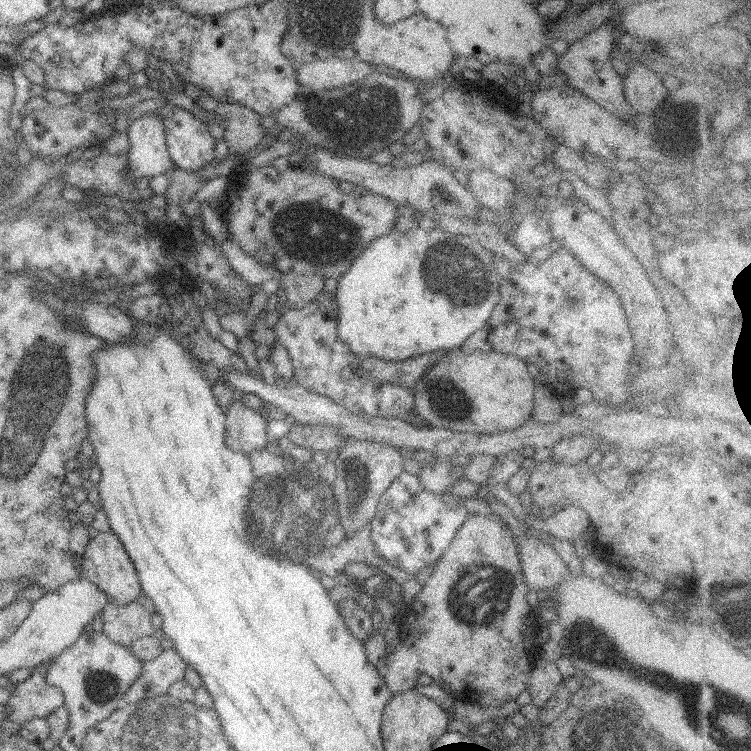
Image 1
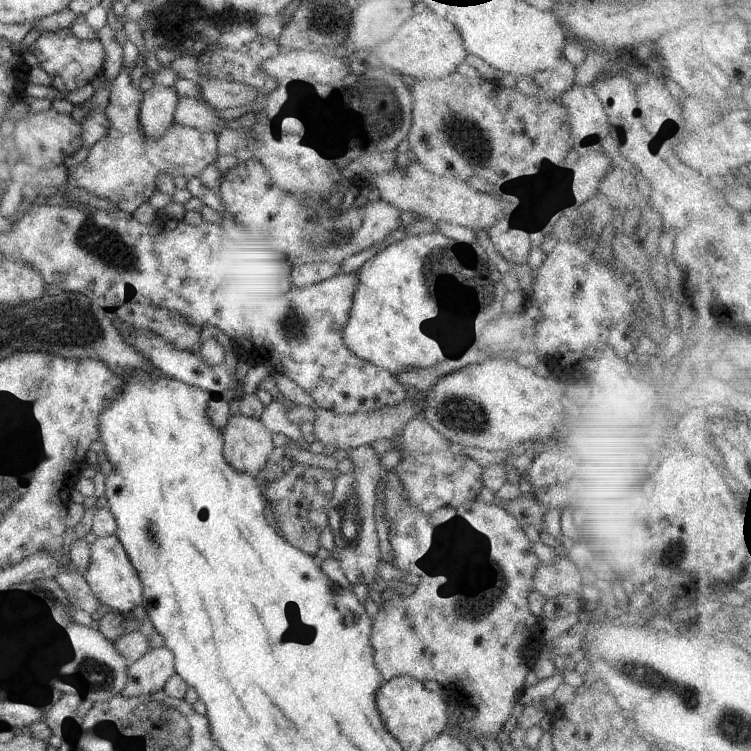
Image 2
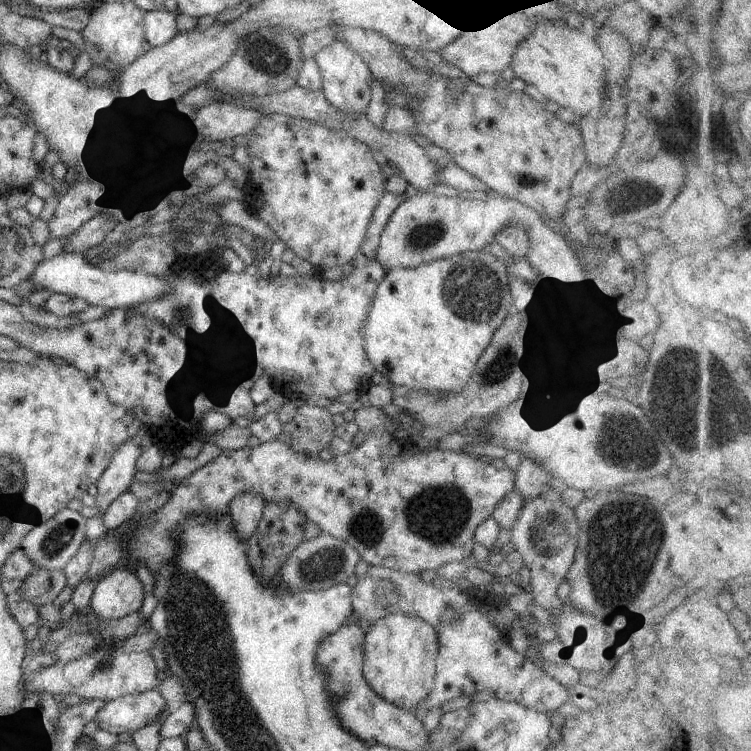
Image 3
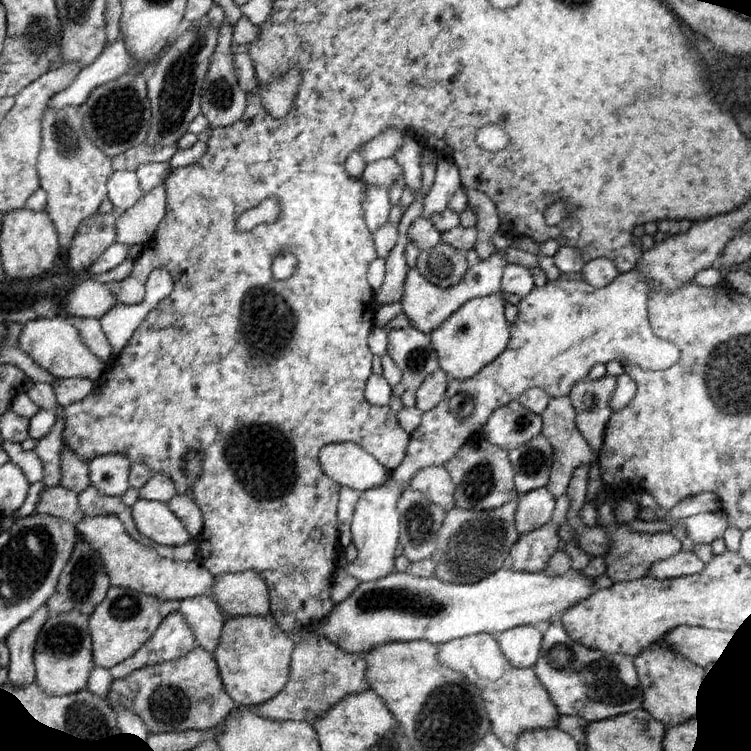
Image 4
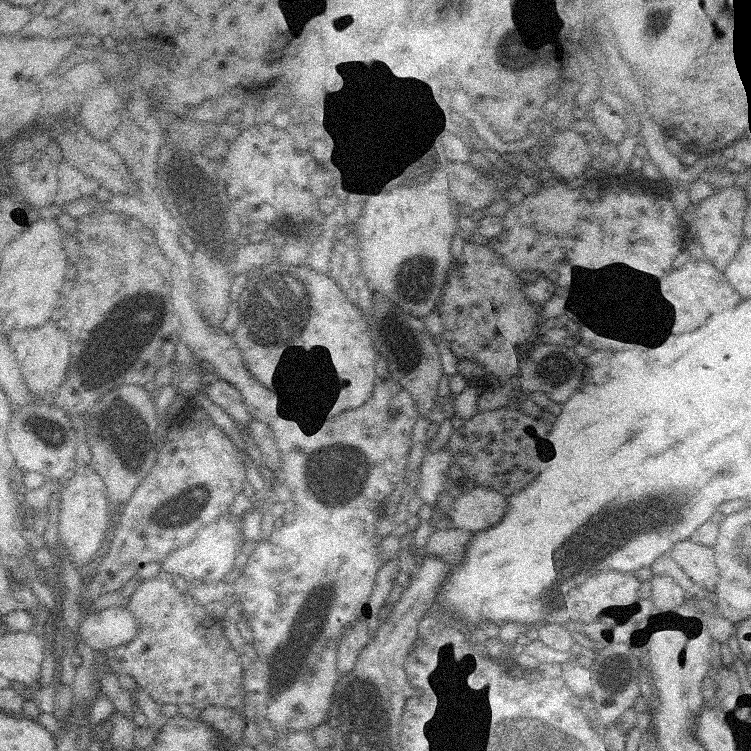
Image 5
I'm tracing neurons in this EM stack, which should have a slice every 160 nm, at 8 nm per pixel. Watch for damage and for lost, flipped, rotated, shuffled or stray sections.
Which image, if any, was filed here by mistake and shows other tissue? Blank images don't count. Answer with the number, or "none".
4

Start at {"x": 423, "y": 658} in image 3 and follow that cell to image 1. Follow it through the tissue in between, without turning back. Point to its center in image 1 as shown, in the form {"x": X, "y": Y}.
{"x": 411, "y": 723}

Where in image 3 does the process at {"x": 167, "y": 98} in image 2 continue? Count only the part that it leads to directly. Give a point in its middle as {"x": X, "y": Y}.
{"x": 160, "y": 27}

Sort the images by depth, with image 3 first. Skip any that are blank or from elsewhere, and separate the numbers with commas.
3, 5, 2, 1

